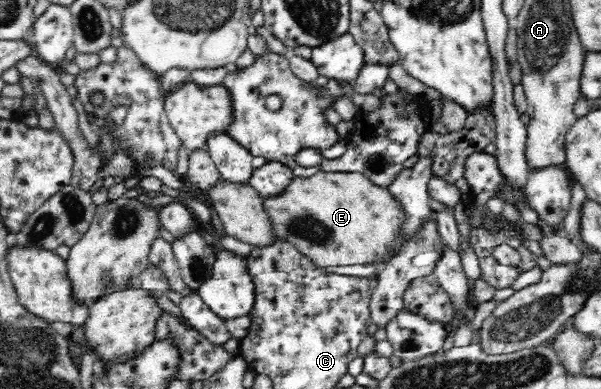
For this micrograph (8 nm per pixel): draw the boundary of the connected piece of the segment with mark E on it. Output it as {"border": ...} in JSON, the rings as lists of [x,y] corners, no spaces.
{"border":[[[319,170],[310,177],[292,176],[292,179],[278,193],[263,197],[263,208],[273,241],[293,245],[309,257],[320,268],[330,265],[366,264],[370,260],[381,261],[385,249],[393,244],[396,229],[402,219],[401,209],[396,205],[387,188],[374,185],[361,173],[344,173],[336,170]]]}

